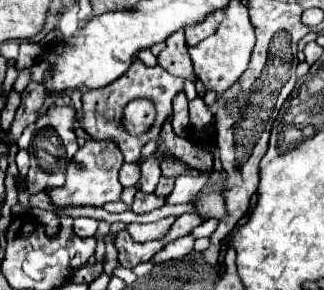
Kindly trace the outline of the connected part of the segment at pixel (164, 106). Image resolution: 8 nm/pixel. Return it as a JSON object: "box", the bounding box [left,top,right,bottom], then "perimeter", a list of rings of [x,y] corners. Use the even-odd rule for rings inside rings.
{"box":[80,59,184,163],"perimeter":[[[136,59],[136,63],[132,63],[132,67],[128,69],[126,75],[122,75],[116,83],[110,83],[108,87],[102,87],[100,91],[86,91],[82,95],[82,105],[84,105],[84,115],[80,119],[80,125],[82,129],[96,141],[102,141],[102,139],[112,139],[120,151],[124,153],[124,159],[128,163],[138,163],[140,161],[140,153],[142,153],[142,147],[150,141],[150,139],[156,139],[164,121],[172,115],[172,99],[176,93],[182,93],[184,91],[184,79],[180,77],[174,77],[170,75],[166,69],[162,67],[146,67],[140,59]],[[136,97],[150,97],[156,105],[156,123],[152,125],[152,131],[148,131],[148,135],[142,135],[140,139],[128,135],[124,131],[124,125],[122,125],[122,111],[124,107],[128,105],[130,99],[136,99]]]}

